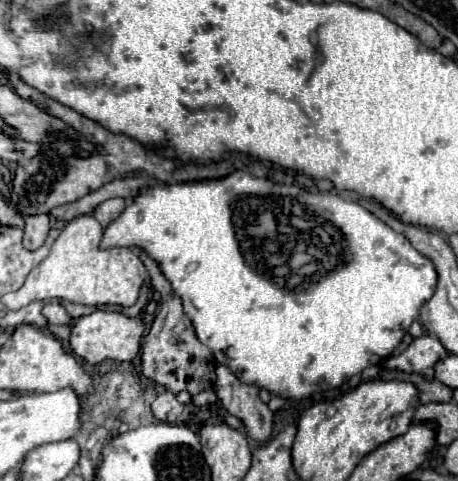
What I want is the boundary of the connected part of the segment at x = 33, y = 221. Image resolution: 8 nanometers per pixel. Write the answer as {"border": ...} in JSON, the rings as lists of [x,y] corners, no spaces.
{"border":[[[39,214],[39,216],[31,216],[25,218],[27,226],[25,226],[25,238],[23,238],[23,246],[27,250],[37,250],[43,246],[47,234],[49,234],[49,216]]]}

